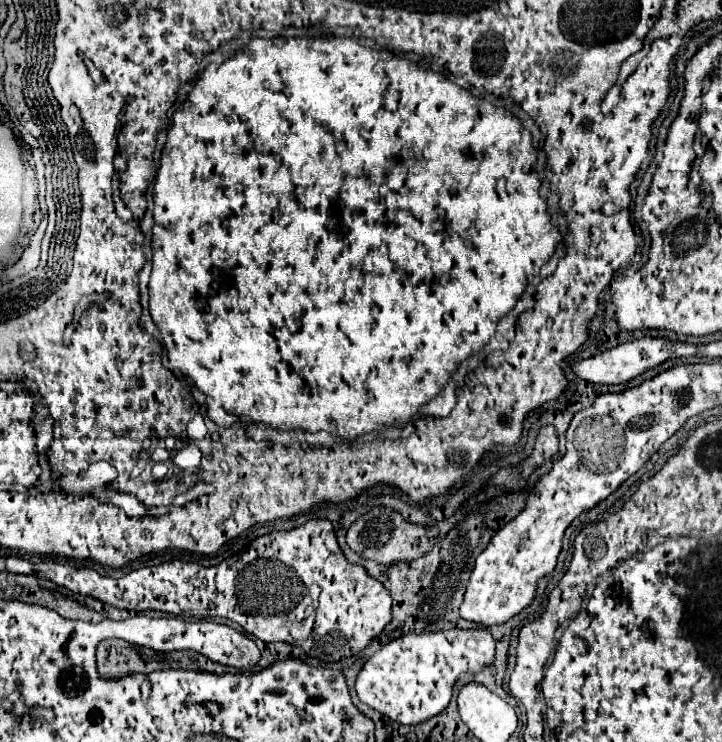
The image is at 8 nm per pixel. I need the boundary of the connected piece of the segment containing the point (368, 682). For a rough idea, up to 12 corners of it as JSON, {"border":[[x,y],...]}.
{"border":[[487,628],[405,634],[359,670],[361,702],[411,726],[495,660]]}

